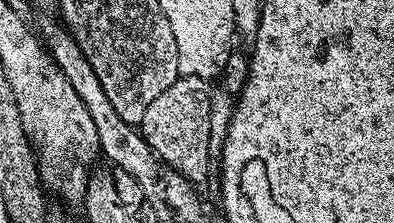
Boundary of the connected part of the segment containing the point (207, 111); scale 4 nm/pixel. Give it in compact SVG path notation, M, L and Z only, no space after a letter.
M178 76L175 84L163 92L163 96L155 96L151 104L140 111L141 124L139 131L157 156L174 170L180 170L190 180L198 180L209 170L209 161L213 158L213 94L209 91L210 79L199 76Z

